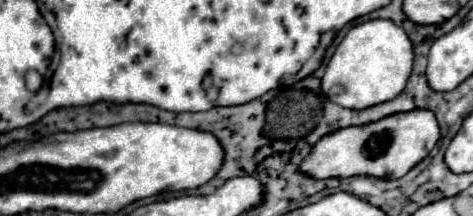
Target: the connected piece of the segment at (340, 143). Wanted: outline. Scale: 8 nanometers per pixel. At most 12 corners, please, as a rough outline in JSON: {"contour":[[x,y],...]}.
{"contour":[[431,110],[323,136],[313,178],[401,178],[439,142]]}

